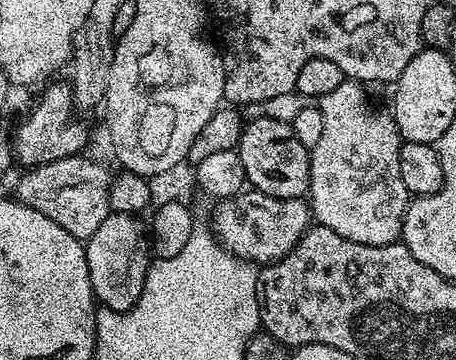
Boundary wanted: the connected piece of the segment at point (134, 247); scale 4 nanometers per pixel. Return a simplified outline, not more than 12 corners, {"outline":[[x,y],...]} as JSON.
{"outline":[[109,213],[84,251],[92,295],[121,314],[142,296],[146,226]]}

